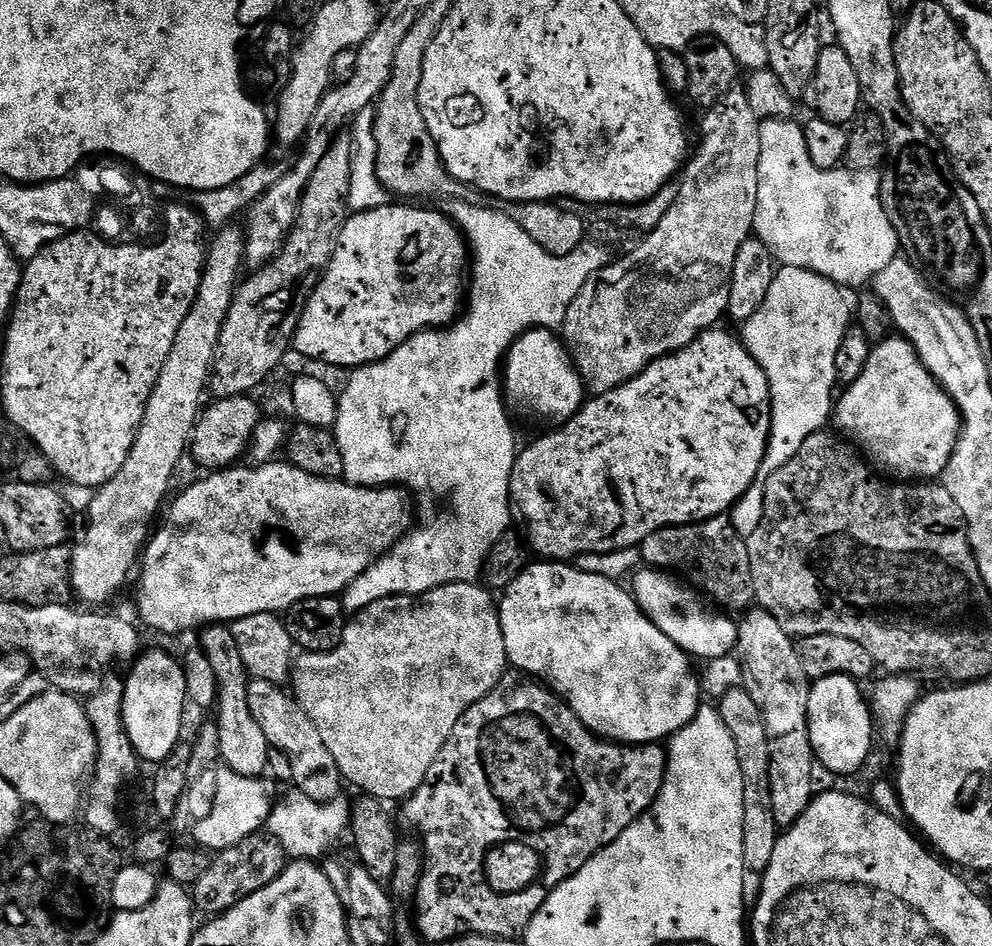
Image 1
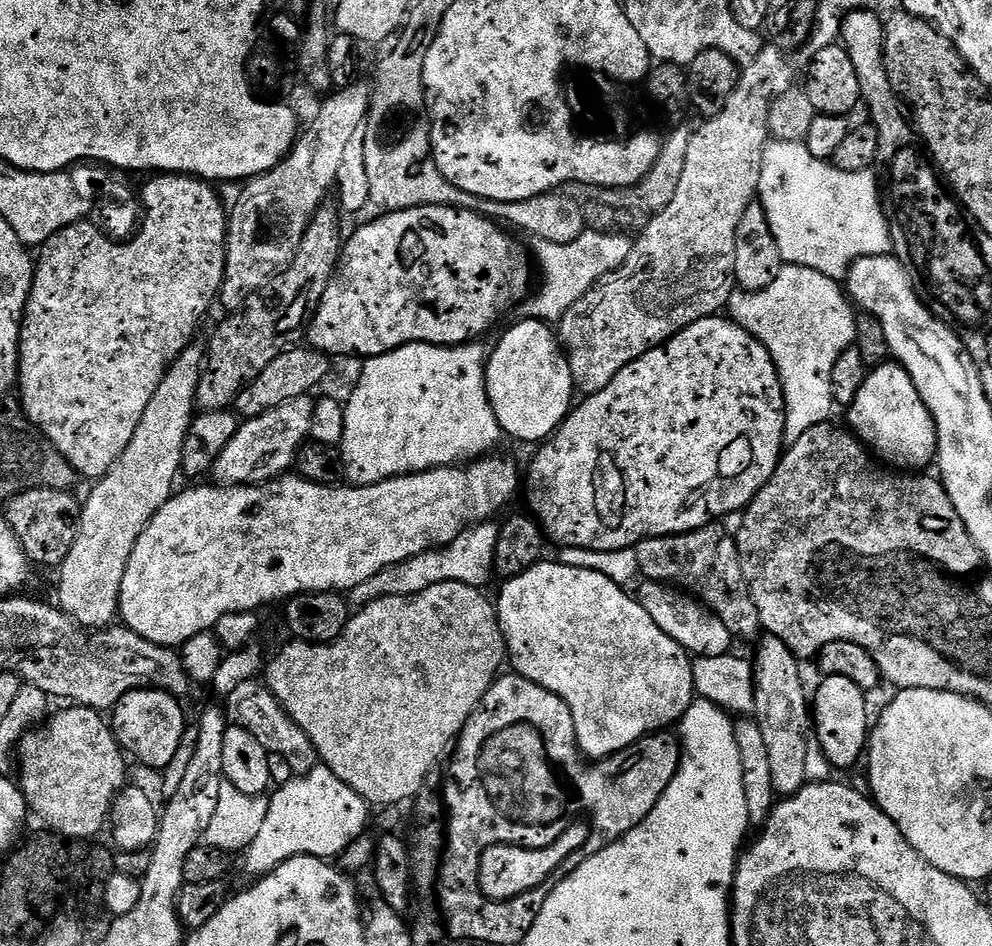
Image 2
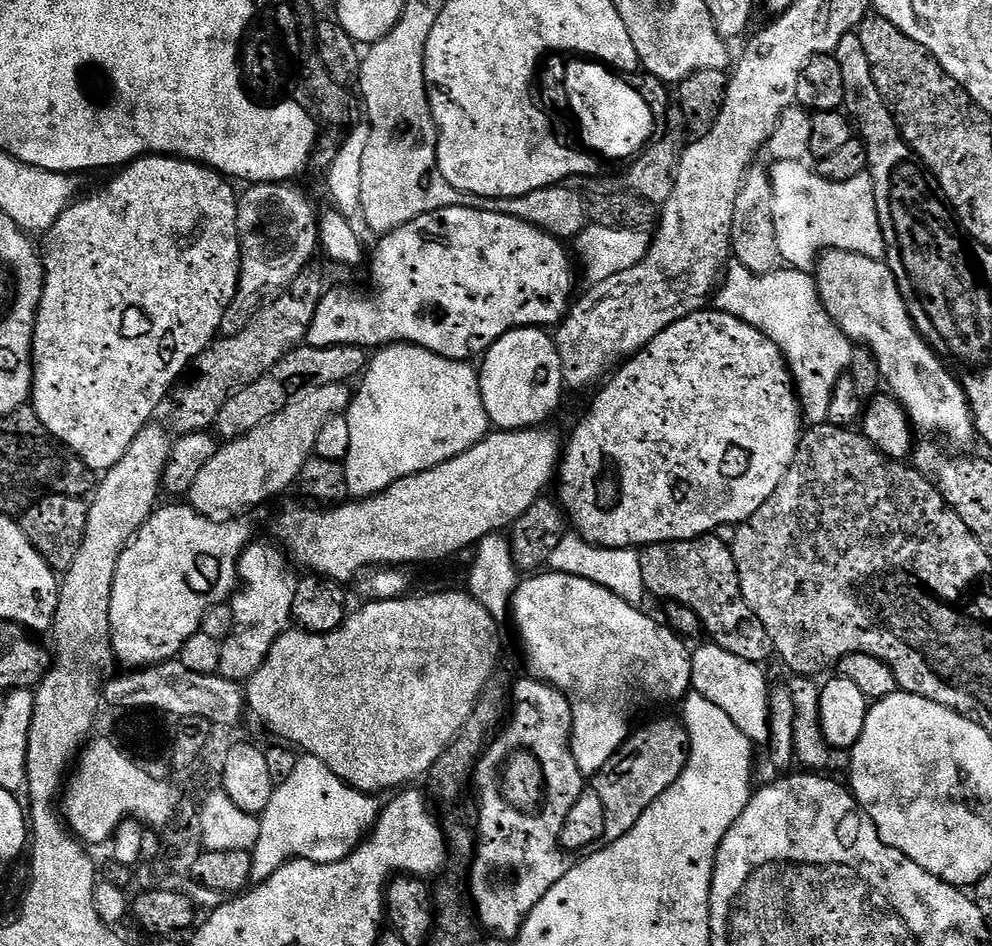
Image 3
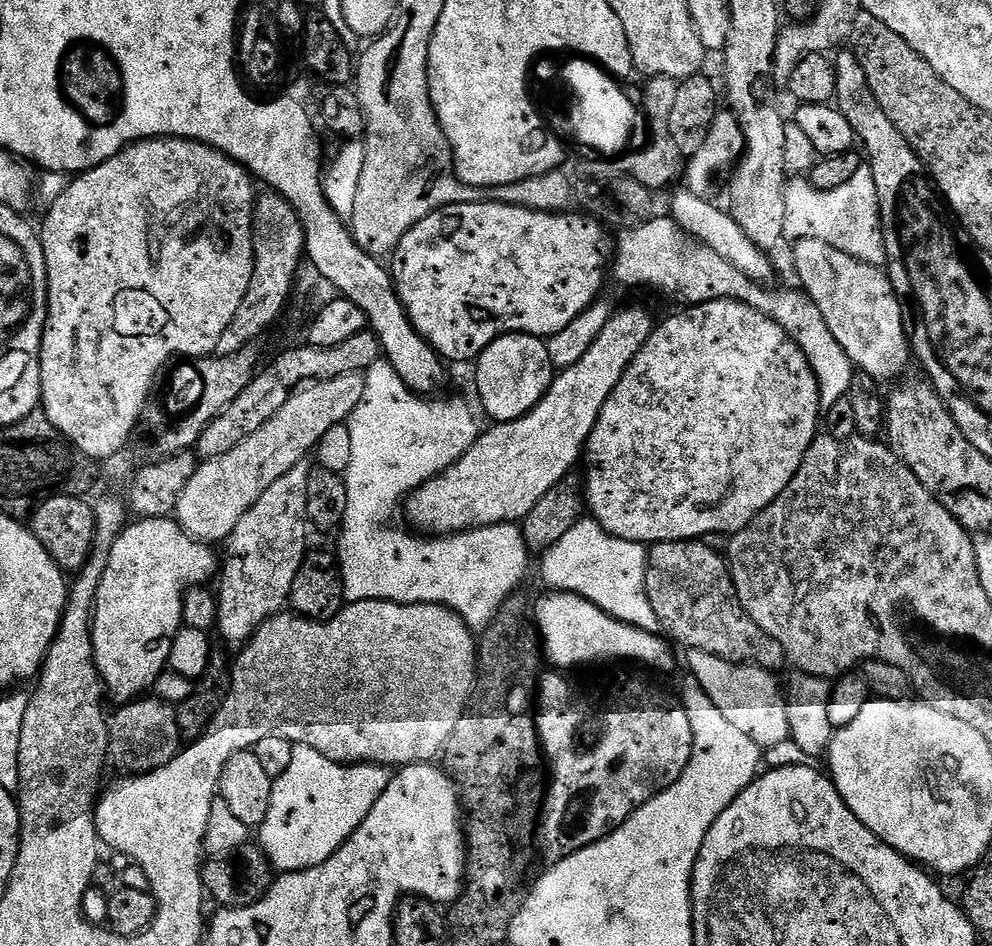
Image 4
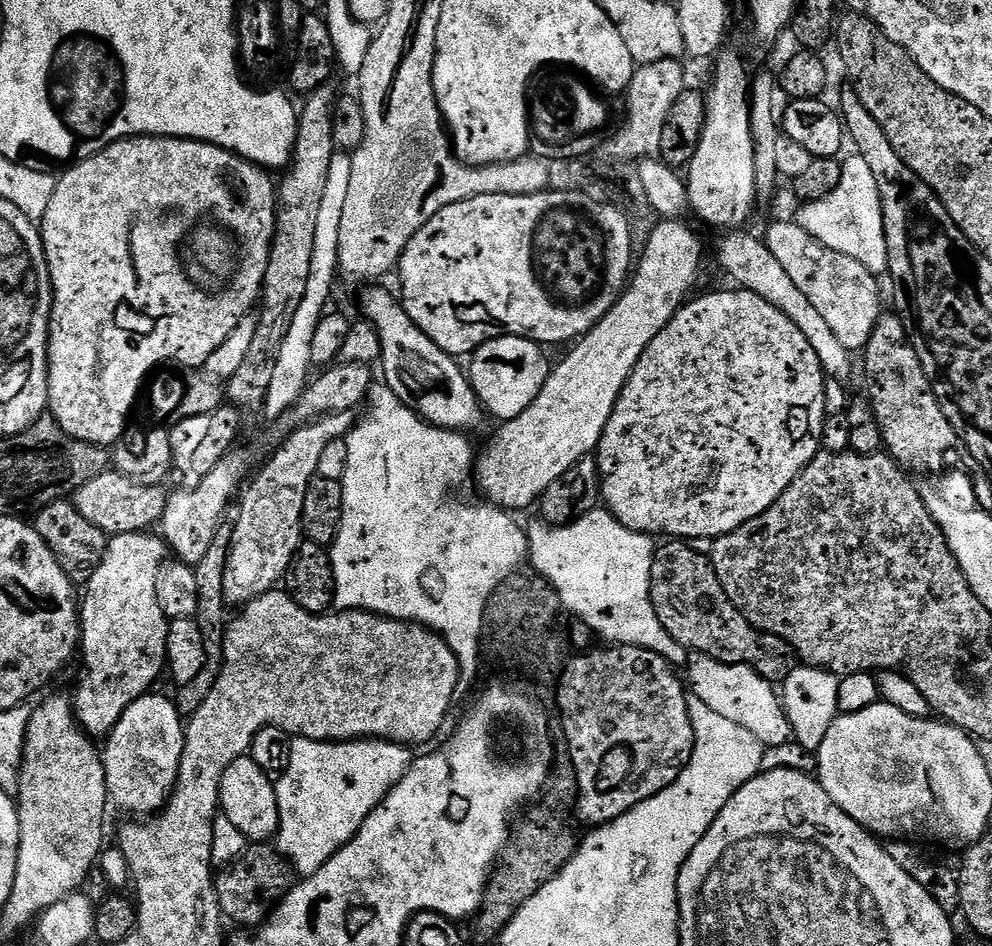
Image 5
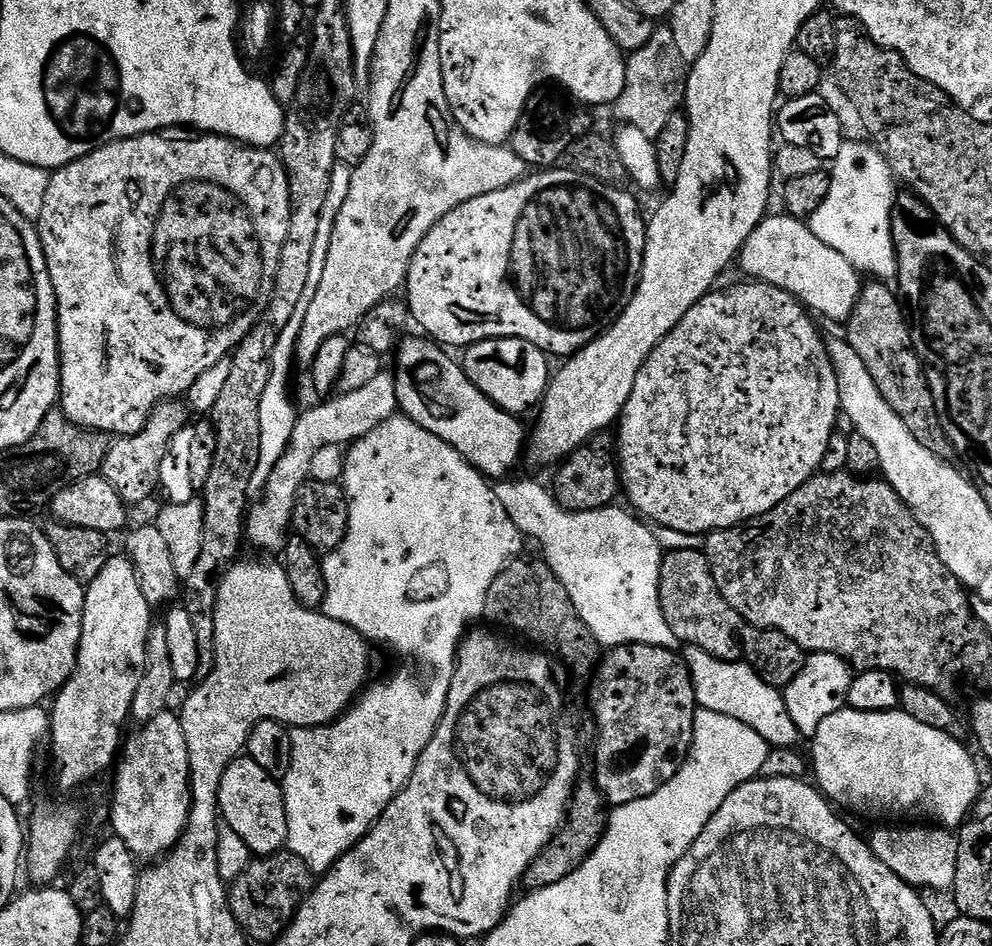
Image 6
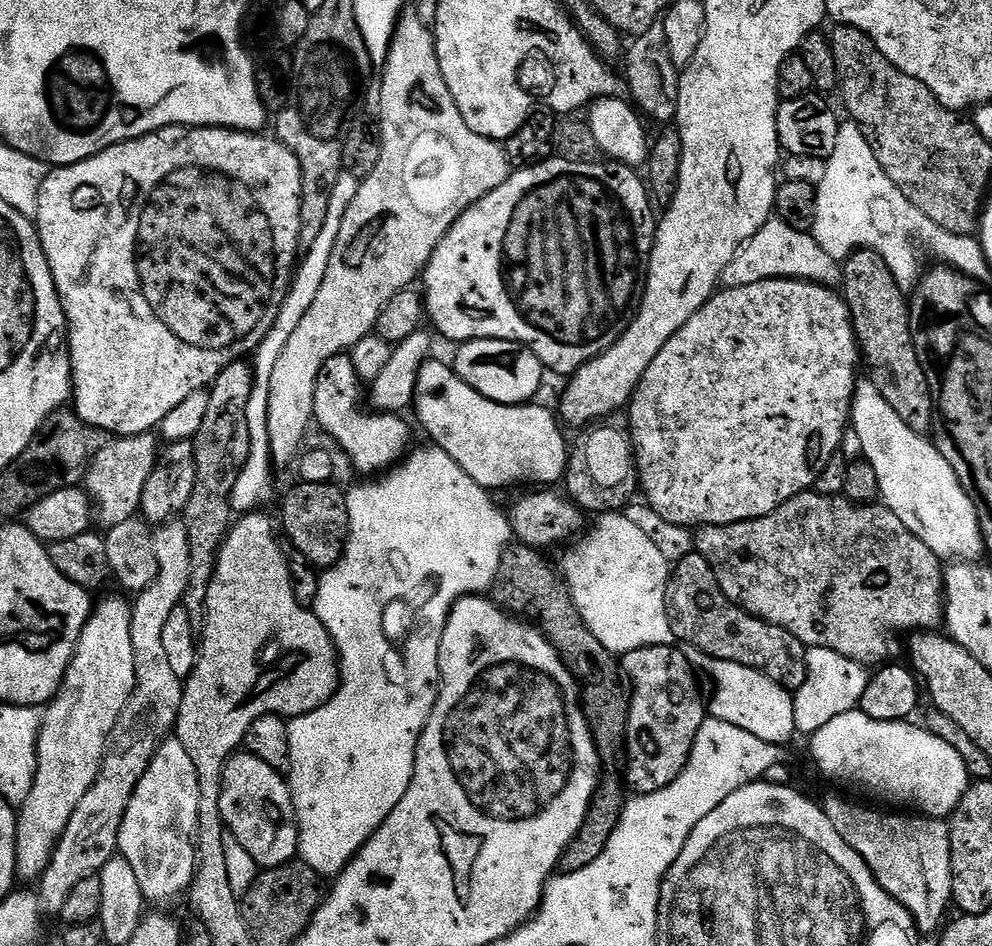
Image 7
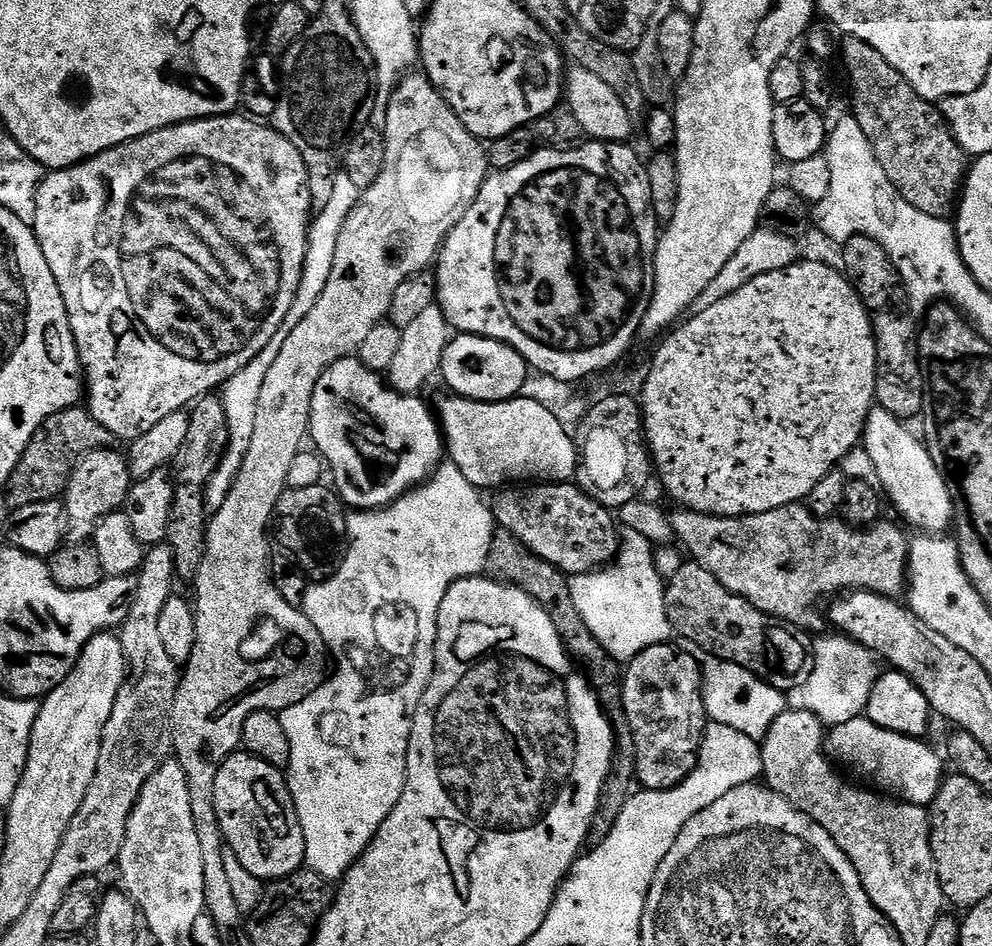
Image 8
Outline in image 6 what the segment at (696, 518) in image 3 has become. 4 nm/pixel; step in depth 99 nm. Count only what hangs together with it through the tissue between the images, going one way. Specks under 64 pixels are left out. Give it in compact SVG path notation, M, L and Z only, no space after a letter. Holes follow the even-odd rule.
M744 283L748 284L713 290L688 311L686 318L682 318L682 322L678 322L678 326L674 326L674 330L670 330L670 334L666 334L666 338L662 338L660 345L646 358L642 370L638 370L638 378L634 378L634 390L630 390L630 398L626 398L626 406L620 411L618 427L614 432L614 449L620 466L623 495L628 495L627 503L645 521L653 525L661 524L672 532L703 537L723 528L738 528L741 524L747 524L748 521L774 510L774 506L778 506L811 476L821 471L820 463L822 458L826 458L826 446L833 432L837 431L836 419L840 412L838 378L828 356L825 337L820 337L820 332L816 329L817 321L786 290L775 288L772 284Z

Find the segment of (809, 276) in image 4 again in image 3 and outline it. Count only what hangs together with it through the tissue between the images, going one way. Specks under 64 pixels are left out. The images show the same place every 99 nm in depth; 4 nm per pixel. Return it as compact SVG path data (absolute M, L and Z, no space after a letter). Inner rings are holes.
M829 250L817 259L814 279L824 309L836 325L849 340L867 346L876 355L883 383L899 400L909 421L917 429L925 428L928 431L925 433L945 436L952 444L968 444L974 440L967 391L962 384L960 388L959 382L944 369L945 361L920 337L887 263L862 254Z

